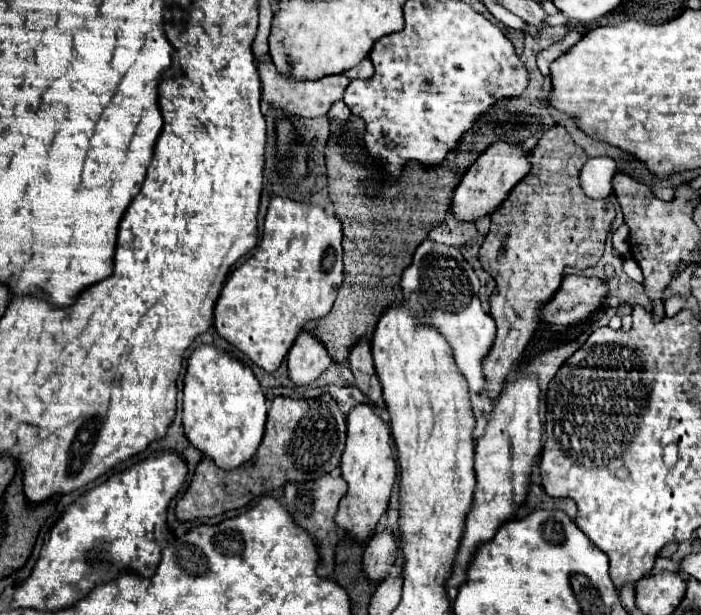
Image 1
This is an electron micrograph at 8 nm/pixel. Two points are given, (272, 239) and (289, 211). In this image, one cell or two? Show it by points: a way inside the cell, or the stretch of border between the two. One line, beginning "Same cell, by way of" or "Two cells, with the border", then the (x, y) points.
Same cell, by way of (284, 234)

